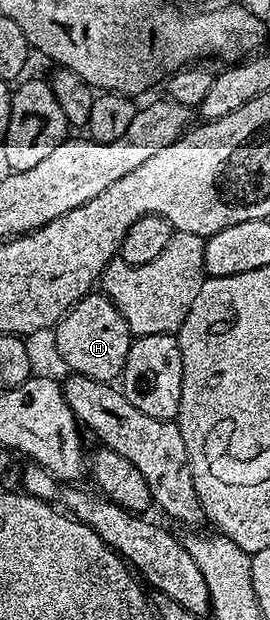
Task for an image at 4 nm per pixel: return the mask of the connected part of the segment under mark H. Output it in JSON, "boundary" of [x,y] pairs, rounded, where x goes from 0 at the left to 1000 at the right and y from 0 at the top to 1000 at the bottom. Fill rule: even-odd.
{"boundary":[[[341,471],[263,495],[196,529],[204,565],[263,603],[330,606],[344,613],[422,618],[463,594],[493,540],[470,518],[411,482],[378,471]]]}

